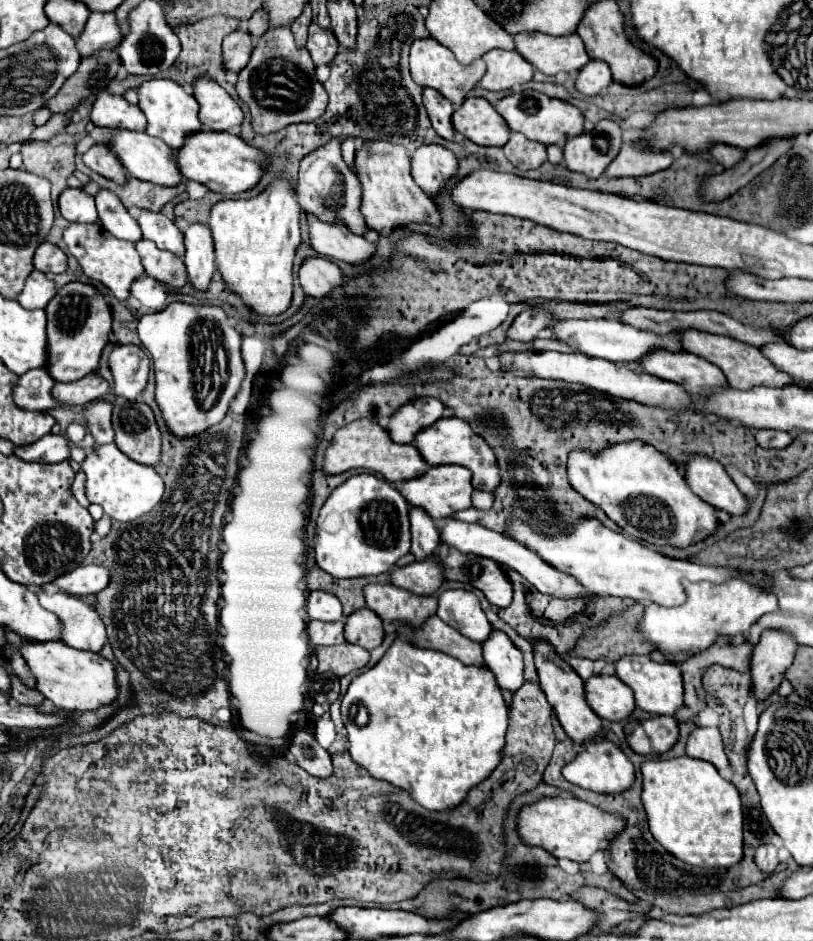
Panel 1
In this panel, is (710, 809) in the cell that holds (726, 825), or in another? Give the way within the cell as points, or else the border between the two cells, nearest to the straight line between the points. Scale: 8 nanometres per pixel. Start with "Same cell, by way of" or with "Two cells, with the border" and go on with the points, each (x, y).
Same cell, by way of (717, 819)

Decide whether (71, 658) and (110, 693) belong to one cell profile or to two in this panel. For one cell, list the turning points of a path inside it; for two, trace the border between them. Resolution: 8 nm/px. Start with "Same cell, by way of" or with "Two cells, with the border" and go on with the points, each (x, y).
Same cell, by way of (71, 661), (92, 686)

